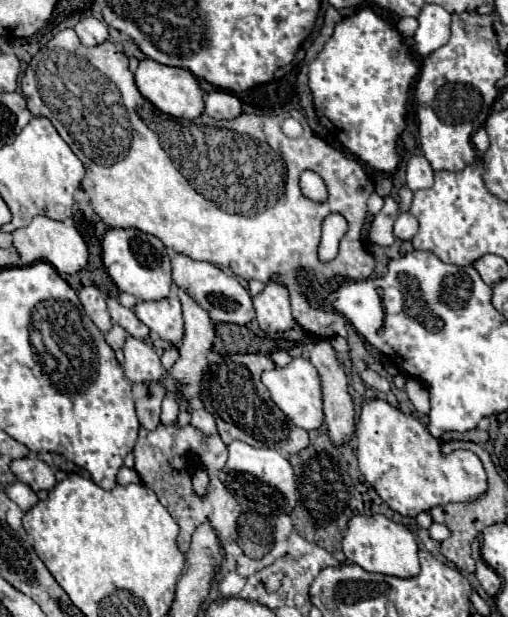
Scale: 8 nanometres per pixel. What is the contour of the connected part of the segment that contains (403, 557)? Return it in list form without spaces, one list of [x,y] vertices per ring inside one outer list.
[[[357,515],[349,521],[349,529],[343,537],[343,553],[349,561],[361,565],[365,571],[383,573],[393,577],[415,577],[419,573],[419,559],[417,559],[417,541],[413,533],[385,515],[371,515],[363,517]]]

